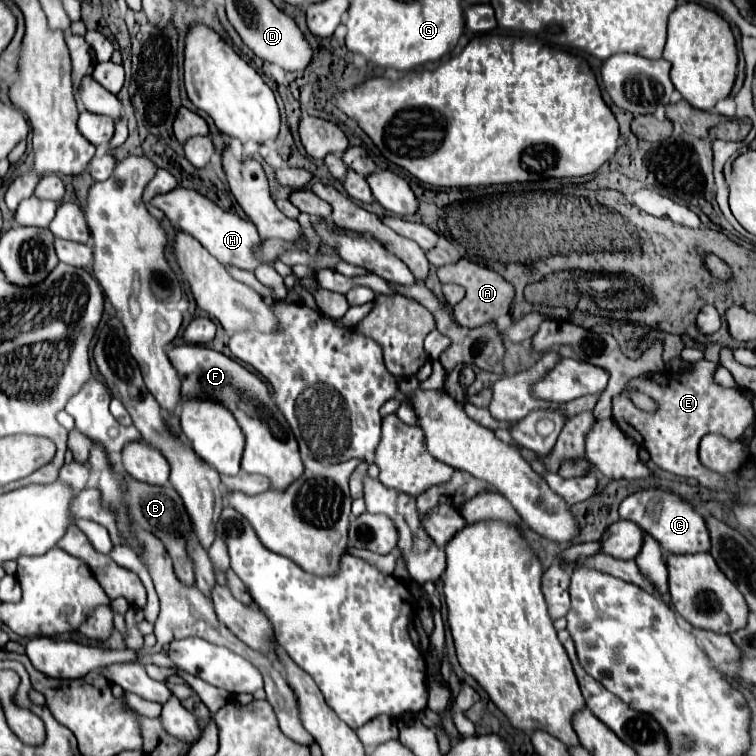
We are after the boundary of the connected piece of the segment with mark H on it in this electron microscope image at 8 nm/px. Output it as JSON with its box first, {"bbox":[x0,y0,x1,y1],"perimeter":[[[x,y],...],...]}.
{"bbox":[151,186,261,271],"perimeter":[[[177,186],[169,193],[155,196],[151,200],[151,205],[163,211],[170,221],[174,221],[172,223],[175,224],[175,227],[183,229],[185,233],[191,233],[195,239],[199,239],[203,243],[203,247],[213,257],[219,259],[221,265],[225,265],[225,267],[233,265],[233,267],[247,269],[247,271],[255,271],[261,265],[261,261],[255,255],[255,247],[261,241],[255,225],[251,221],[241,219],[237,213],[223,211],[219,205],[215,205],[211,199],[207,199],[205,195],[201,195],[196,190]]]}

